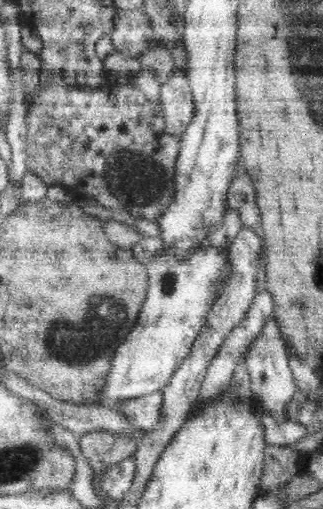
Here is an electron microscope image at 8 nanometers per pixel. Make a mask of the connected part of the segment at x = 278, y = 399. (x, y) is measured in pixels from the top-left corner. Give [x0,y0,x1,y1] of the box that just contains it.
[244,316,297,422]

